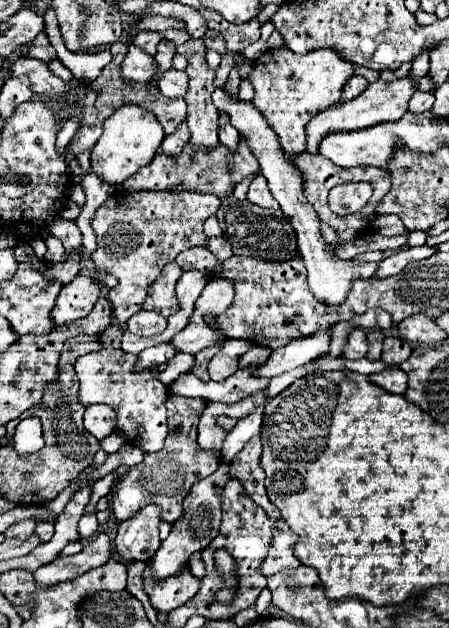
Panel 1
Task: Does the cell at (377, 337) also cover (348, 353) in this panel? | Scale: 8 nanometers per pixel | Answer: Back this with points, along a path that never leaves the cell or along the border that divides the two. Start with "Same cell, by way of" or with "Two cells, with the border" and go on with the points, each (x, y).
Two cells, with the border (366, 358), (369, 350), (367, 330)

